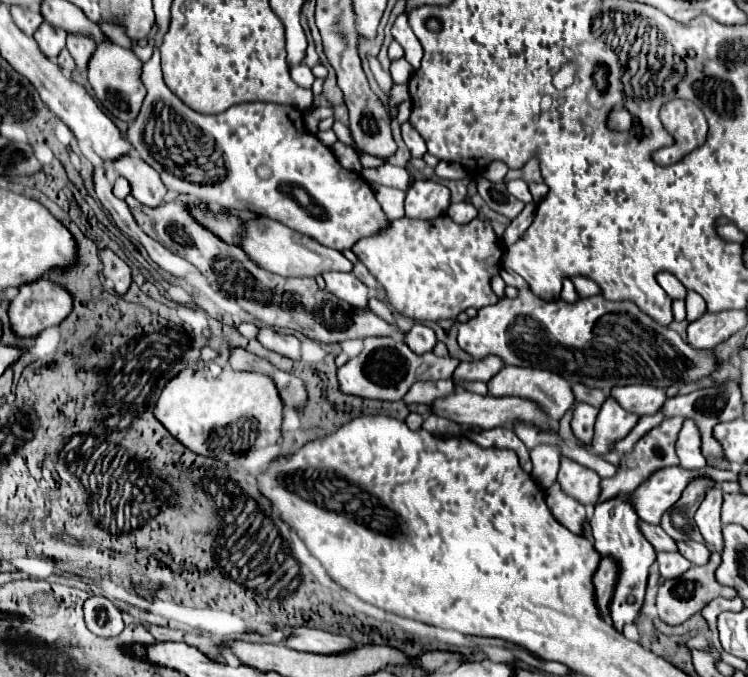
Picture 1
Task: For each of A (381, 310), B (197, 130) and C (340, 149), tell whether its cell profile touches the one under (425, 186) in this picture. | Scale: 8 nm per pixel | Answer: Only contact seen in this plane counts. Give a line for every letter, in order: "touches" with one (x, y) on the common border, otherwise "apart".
A: touches (389, 305)
B: touches (370, 235)
C: apart

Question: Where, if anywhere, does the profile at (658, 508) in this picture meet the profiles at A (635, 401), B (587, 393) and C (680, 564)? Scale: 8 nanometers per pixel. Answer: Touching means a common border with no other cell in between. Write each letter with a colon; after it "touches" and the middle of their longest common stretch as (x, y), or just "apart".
A: apart
B: apart
C: apart

